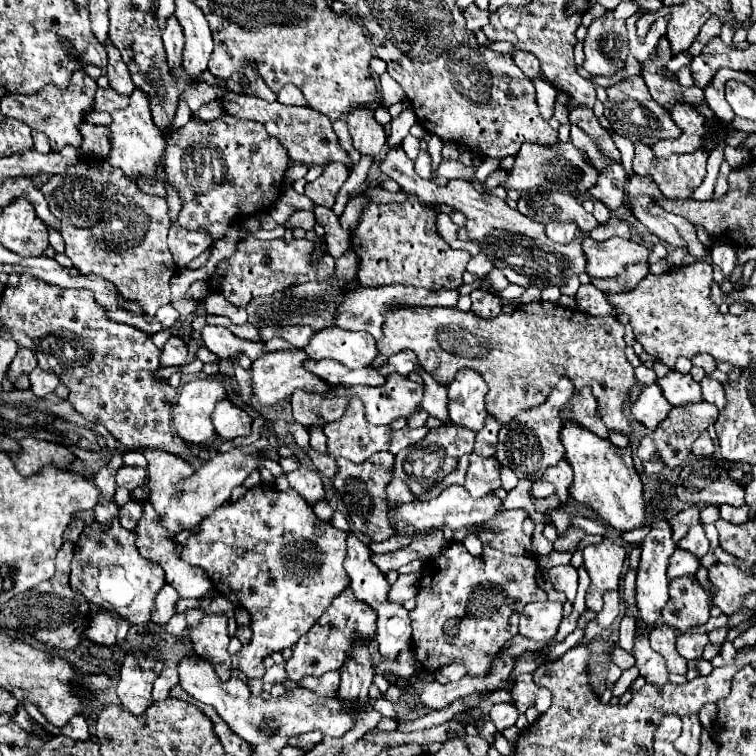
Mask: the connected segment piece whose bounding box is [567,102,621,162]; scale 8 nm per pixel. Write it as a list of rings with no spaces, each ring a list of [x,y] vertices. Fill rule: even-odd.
[[[567,102],[567,110],[569,110],[569,120],[571,120],[573,124],[577,124],[577,126],[583,128],[587,134],[591,134],[591,136],[597,138],[603,154],[611,156],[615,162],[621,162],[619,150],[615,148],[609,132],[599,124],[597,116],[593,114],[593,108],[589,108],[589,106],[573,106],[573,102]]]

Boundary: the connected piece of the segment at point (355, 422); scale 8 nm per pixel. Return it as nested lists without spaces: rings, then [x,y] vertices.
[[[351,398],[349,400],[349,406],[345,410],[345,414],[335,420],[335,422],[329,422],[323,426],[323,432],[327,436],[327,448],[329,448],[329,456],[333,458],[339,458],[339,456],[345,456],[347,460],[351,462],[363,462],[367,460],[371,454],[375,452],[381,452],[381,450],[387,450],[391,454],[397,454],[401,452],[403,448],[407,446],[413,446],[415,442],[423,440],[425,438],[425,432],[429,432],[429,428],[409,428],[405,426],[403,430],[391,430],[389,426],[373,426],[365,420],[363,416],[363,404],[359,398]]]

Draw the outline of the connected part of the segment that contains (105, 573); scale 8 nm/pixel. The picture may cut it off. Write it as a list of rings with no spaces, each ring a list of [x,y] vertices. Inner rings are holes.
[[[113,520],[107,532],[101,532],[99,524],[85,528],[77,540],[77,552],[71,562],[71,586],[81,590],[91,604],[103,604],[105,610],[111,610],[131,624],[145,626],[151,622],[155,608],[155,596],[165,586],[165,572],[149,558],[141,556],[137,548],[137,534],[125,530],[117,520]]]

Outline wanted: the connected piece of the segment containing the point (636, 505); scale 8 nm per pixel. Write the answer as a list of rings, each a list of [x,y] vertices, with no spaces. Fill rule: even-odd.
[[[567,422],[561,430],[561,442],[565,446],[565,456],[573,466],[575,478],[569,486],[573,500],[595,510],[601,520],[615,528],[617,532],[629,532],[643,528],[647,522],[645,500],[643,500],[643,482],[633,466],[631,446],[617,448],[609,440],[601,440],[597,434],[581,428],[575,422]]]

